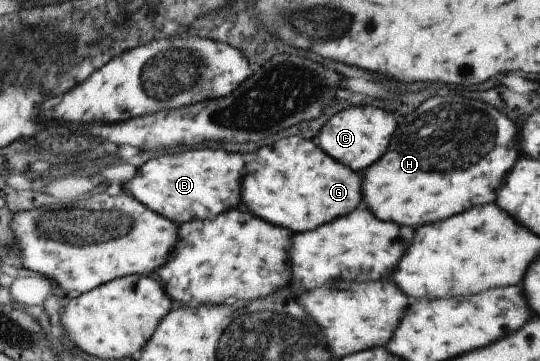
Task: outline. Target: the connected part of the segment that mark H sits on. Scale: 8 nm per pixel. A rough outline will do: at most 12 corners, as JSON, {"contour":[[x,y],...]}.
{"contour":[[479,100],[399,116],[363,172],[379,220],[495,202],[520,132]]}

